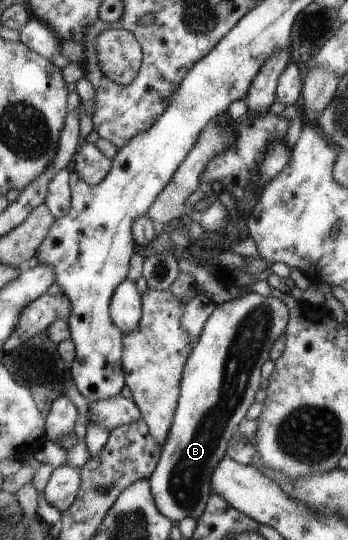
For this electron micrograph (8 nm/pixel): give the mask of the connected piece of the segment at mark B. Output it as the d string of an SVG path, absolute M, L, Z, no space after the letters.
M250 291L216 304L216 309L204 324L202 334L183 368L176 413L166 444L162 447L161 458L150 479L155 506L172 522L180 523L187 517L197 520L204 514L212 490L212 474L225 456L232 434L255 403L255 394L261 390L262 365L269 360L270 349L285 332L288 322L289 309L284 302Z

